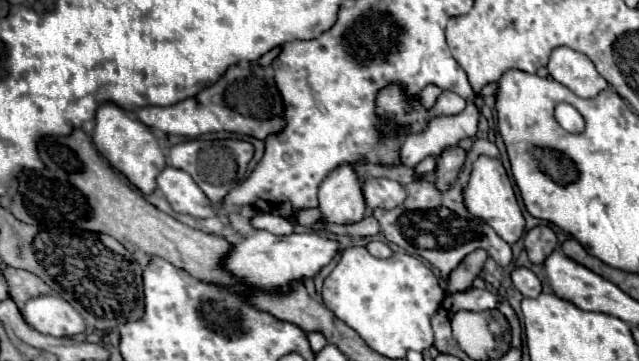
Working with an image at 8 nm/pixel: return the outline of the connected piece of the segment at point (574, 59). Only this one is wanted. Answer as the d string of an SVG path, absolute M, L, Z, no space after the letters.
M554 48L548 62L550 76L564 84L580 98L594 98L598 92L608 88L608 82L598 74L592 60L572 48Z

